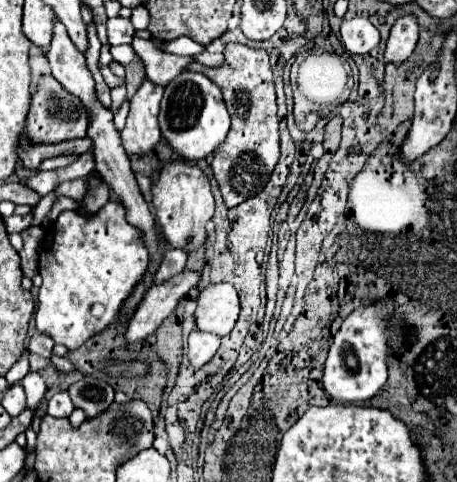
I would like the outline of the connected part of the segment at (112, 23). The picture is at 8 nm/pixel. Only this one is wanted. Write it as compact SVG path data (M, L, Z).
M115 17L107 21L107 33L109 33L109 43L111 45L123 45L123 43L131 43L135 29L131 25L129 19L123 17Z

